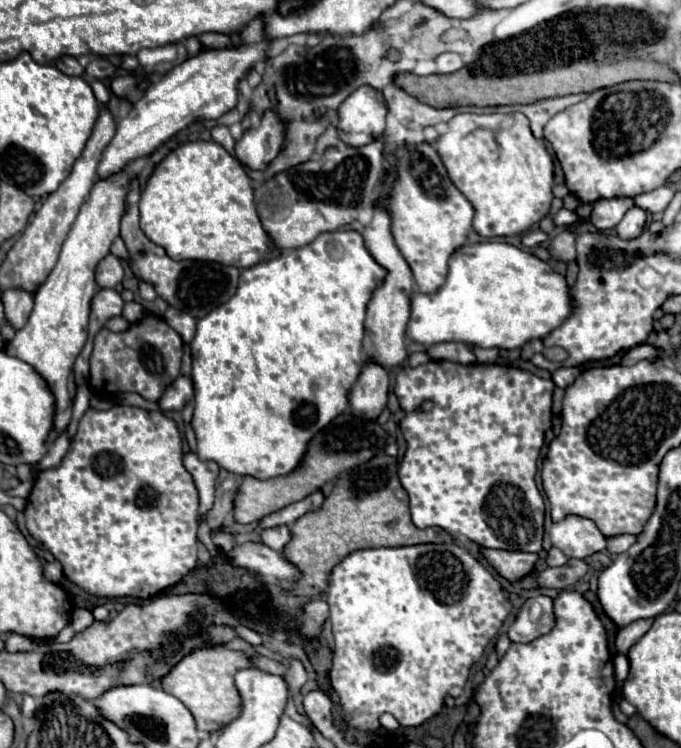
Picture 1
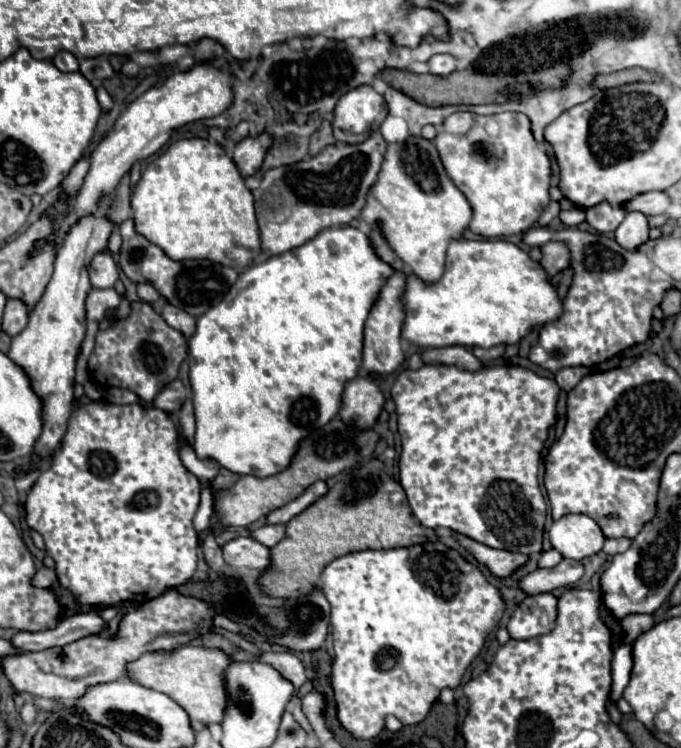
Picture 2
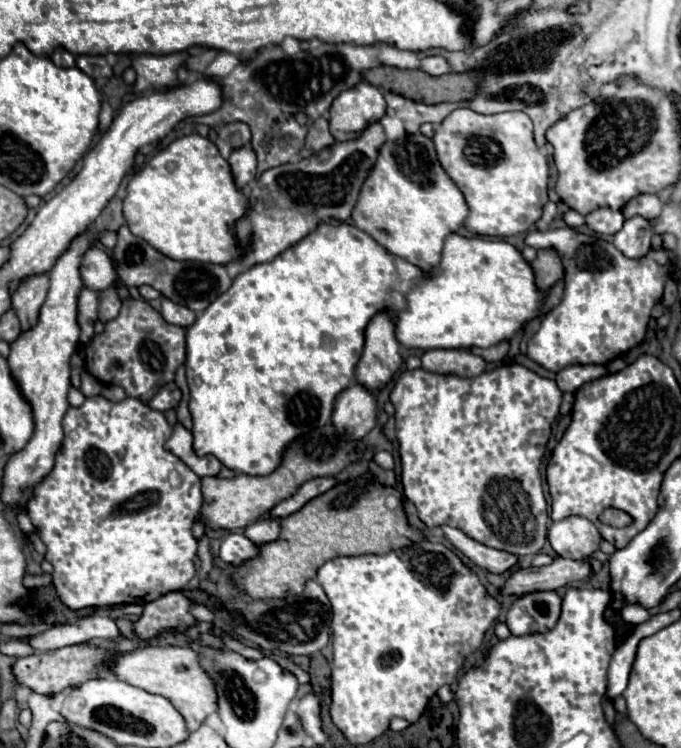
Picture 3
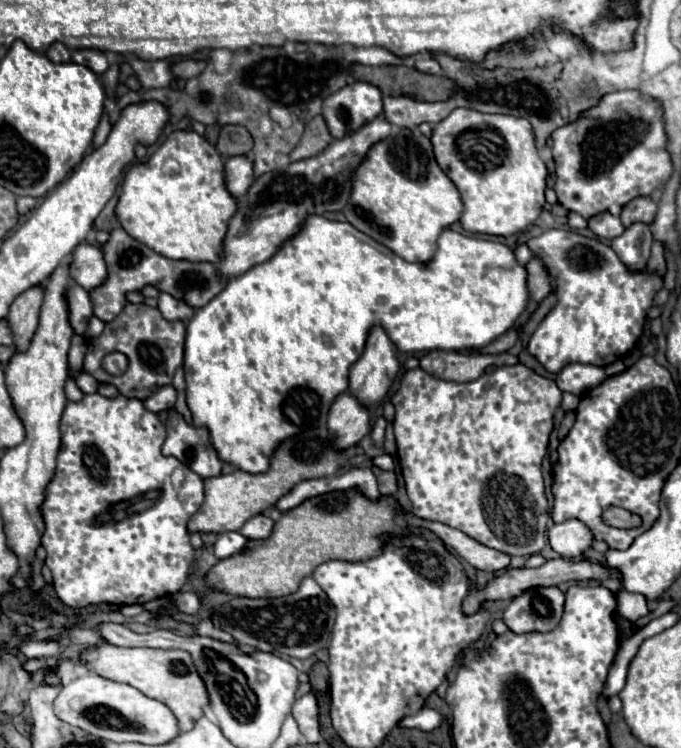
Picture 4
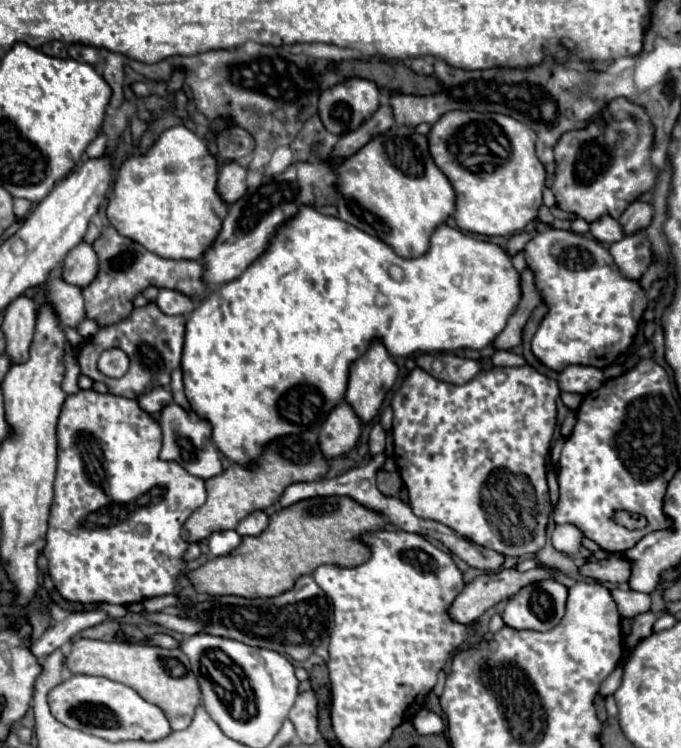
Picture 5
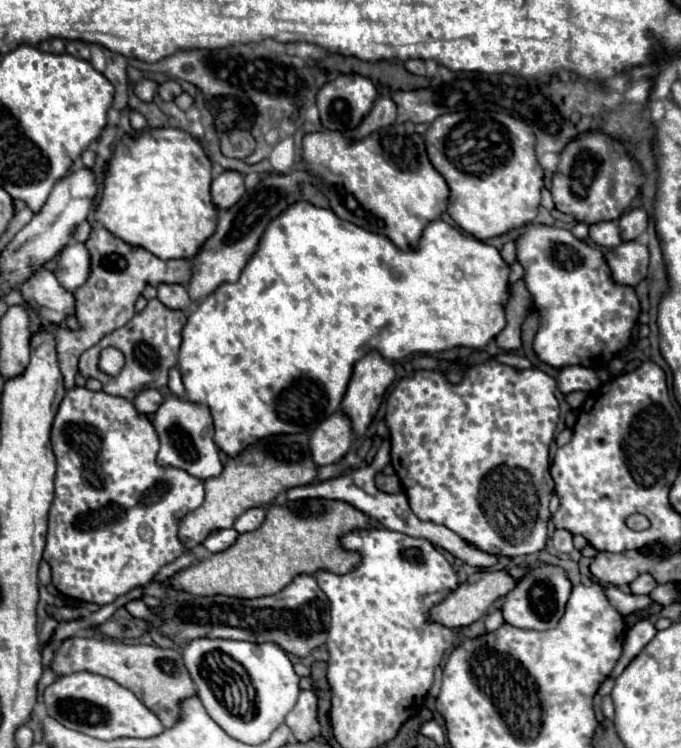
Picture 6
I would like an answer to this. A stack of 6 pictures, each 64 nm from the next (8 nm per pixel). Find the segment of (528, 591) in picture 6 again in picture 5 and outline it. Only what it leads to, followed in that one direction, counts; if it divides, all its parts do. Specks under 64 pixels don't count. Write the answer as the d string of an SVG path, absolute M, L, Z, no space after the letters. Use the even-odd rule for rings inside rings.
M556 580L528 584L508 600L502 620L514 630L552 630L564 616L566 596L566 588Z

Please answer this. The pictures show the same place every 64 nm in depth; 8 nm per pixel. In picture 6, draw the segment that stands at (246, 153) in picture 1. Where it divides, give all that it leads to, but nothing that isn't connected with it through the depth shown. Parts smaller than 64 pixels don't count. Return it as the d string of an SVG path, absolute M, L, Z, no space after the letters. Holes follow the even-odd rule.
M236 170L220 172L212 182L212 200L220 210L232 208L246 192L244 174Z

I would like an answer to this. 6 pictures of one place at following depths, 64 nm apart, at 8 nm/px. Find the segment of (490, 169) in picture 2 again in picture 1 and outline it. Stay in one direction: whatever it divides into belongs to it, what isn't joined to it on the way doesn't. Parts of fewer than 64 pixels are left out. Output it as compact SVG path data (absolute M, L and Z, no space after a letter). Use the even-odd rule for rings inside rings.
M520 112L514 114L456 114L448 122L448 132L434 144L440 154L450 180L474 206L474 230L480 236L512 236L530 230L544 216L550 214L554 162L548 150L534 138L528 118Z

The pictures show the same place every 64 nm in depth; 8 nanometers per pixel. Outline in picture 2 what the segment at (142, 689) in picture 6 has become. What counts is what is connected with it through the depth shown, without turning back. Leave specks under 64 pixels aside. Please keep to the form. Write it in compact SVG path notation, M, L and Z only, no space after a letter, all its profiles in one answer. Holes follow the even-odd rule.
M184 646L170 654L148 652L140 656L136 662L128 664L128 674L138 684L164 692L174 702L178 702L188 712L192 728L200 732L202 728L224 720L228 700L226 700L226 680L222 680L222 672L226 672L226 664L230 664L230 660L232 656L222 650L212 650L204 646Z

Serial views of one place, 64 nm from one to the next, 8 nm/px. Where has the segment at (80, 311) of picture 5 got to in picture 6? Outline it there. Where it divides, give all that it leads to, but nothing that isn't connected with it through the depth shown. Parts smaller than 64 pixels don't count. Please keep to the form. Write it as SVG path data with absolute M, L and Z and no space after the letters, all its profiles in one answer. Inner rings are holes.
M46 268L24 282L20 292L24 296L24 302L30 308L38 310L42 320L46 322L62 324L68 316L76 314L74 292L62 288L62 284L58 284L58 278Z

